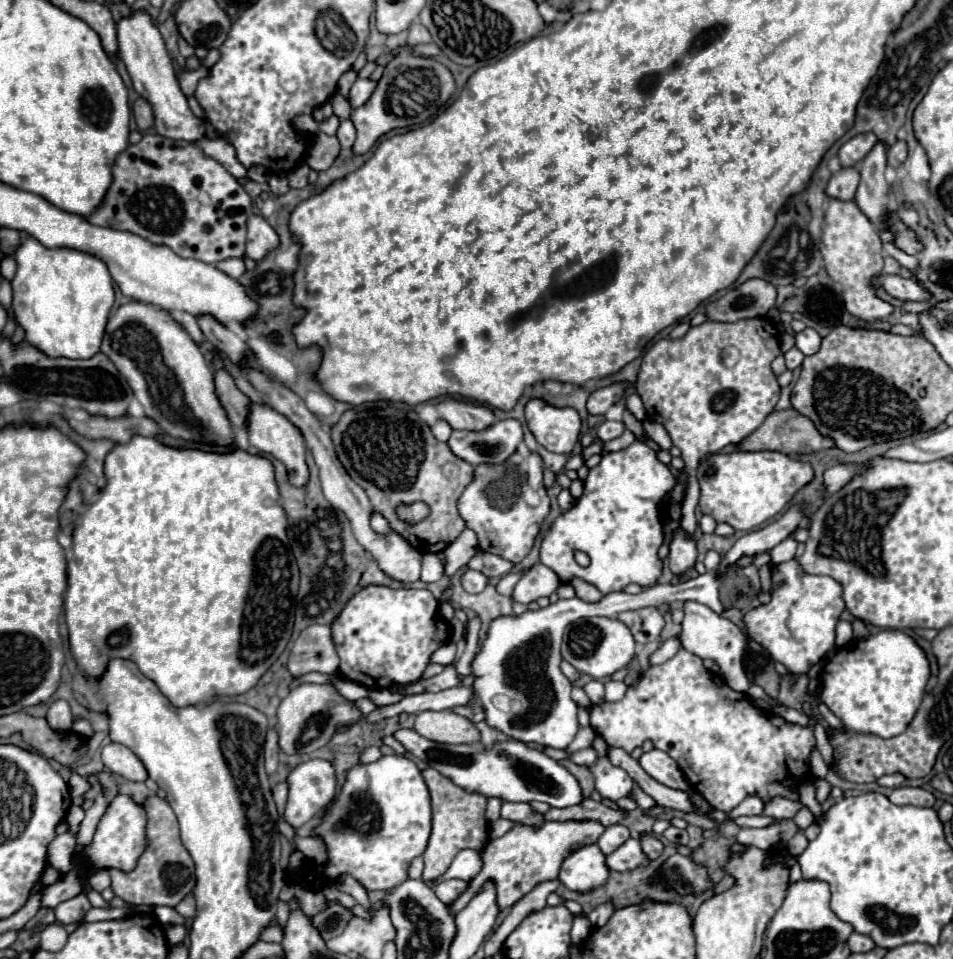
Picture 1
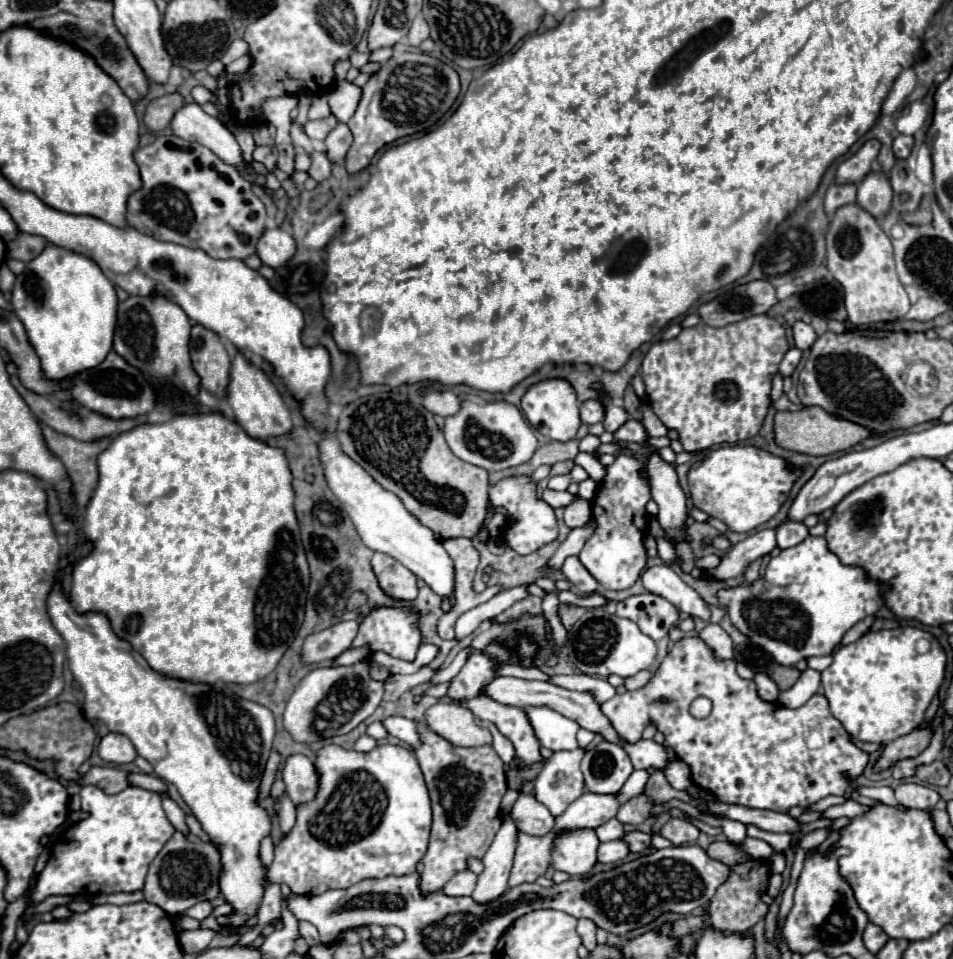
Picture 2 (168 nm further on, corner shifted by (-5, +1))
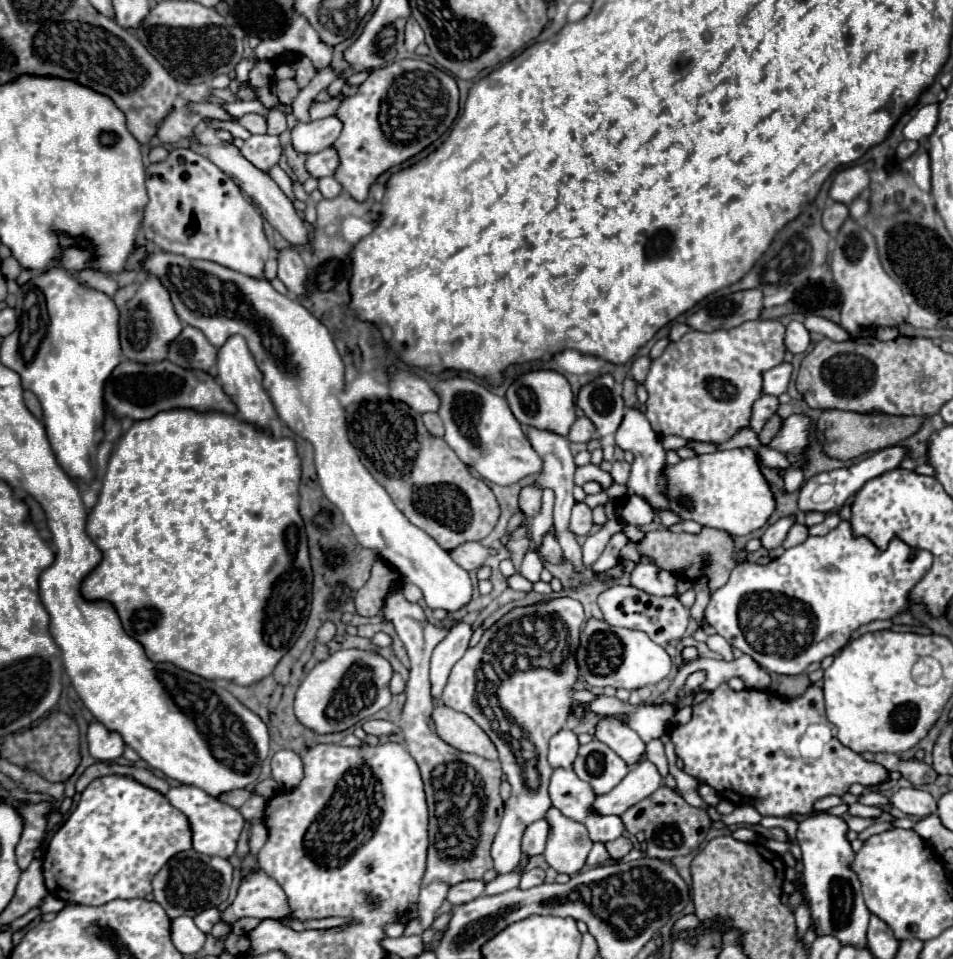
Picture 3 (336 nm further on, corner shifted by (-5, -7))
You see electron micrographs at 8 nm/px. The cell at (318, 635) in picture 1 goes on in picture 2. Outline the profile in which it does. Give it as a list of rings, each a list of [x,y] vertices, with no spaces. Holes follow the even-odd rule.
[[[340,621],[324,631],[312,633],[306,637],[302,645],[302,663],[314,665],[328,659],[336,659],[344,651],[350,649],[350,643],[358,631],[358,621]]]

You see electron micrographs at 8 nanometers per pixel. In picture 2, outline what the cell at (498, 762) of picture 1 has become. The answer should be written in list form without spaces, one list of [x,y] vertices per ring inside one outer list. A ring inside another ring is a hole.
[[[388,717],[382,721],[386,731],[392,735],[392,737],[398,737],[400,741],[408,743],[412,749],[418,749],[422,745],[422,739],[420,739],[420,733],[416,729],[416,723],[412,719],[406,719],[406,717]]]

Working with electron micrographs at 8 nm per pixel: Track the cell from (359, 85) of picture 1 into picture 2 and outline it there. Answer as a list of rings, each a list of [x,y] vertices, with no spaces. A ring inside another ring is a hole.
[[[336,81],[328,91],[328,103],[338,121],[348,123],[348,119],[356,113],[356,107],[362,99],[362,89],[350,81]]]

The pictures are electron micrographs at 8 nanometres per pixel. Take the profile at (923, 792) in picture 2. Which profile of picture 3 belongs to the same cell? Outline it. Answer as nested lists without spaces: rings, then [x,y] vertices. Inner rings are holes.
[[[900,789],[890,797],[890,803],[900,809],[904,815],[914,815],[914,817],[928,817],[936,813],[936,799],[922,789]]]

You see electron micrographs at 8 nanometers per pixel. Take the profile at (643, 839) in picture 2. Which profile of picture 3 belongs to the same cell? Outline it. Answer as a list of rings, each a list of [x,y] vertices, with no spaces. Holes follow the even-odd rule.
[[[618,837],[618,839],[606,843],[606,851],[610,853],[612,859],[620,859],[620,857],[624,857],[628,851],[632,851],[632,843],[630,843],[626,837]]]

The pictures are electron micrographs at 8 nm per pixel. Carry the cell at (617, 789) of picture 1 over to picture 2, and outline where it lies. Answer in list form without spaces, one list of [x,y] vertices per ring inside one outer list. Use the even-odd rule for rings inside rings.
[[[602,741],[596,751],[586,751],[582,759],[584,781],[592,793],[618,793],[632,771],[628,753],[606,741]]]

